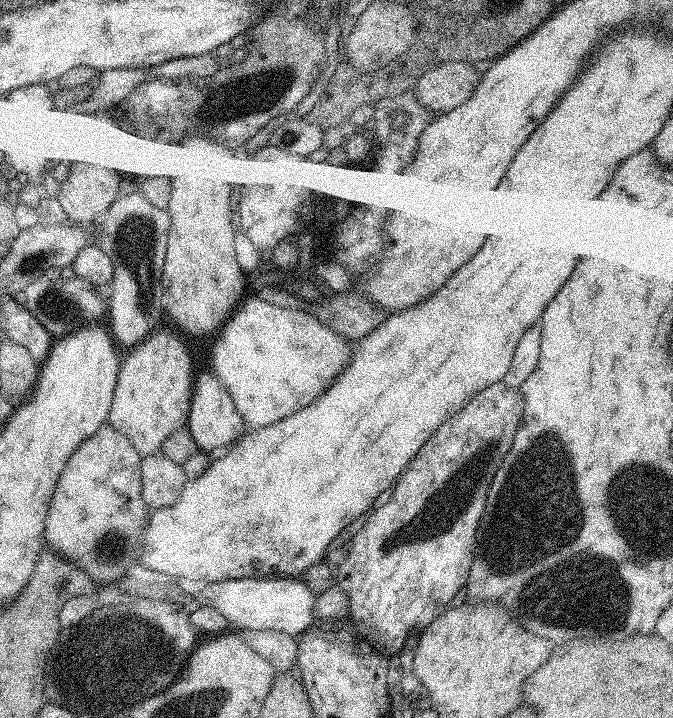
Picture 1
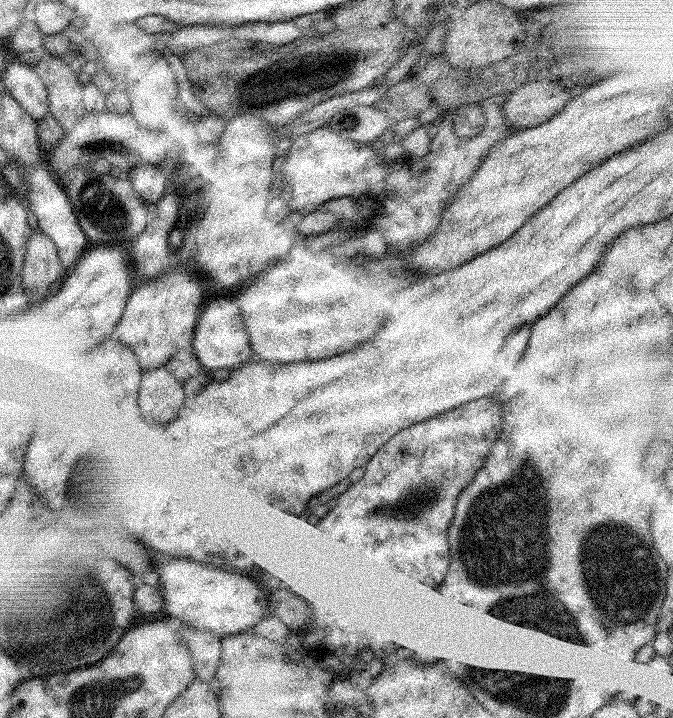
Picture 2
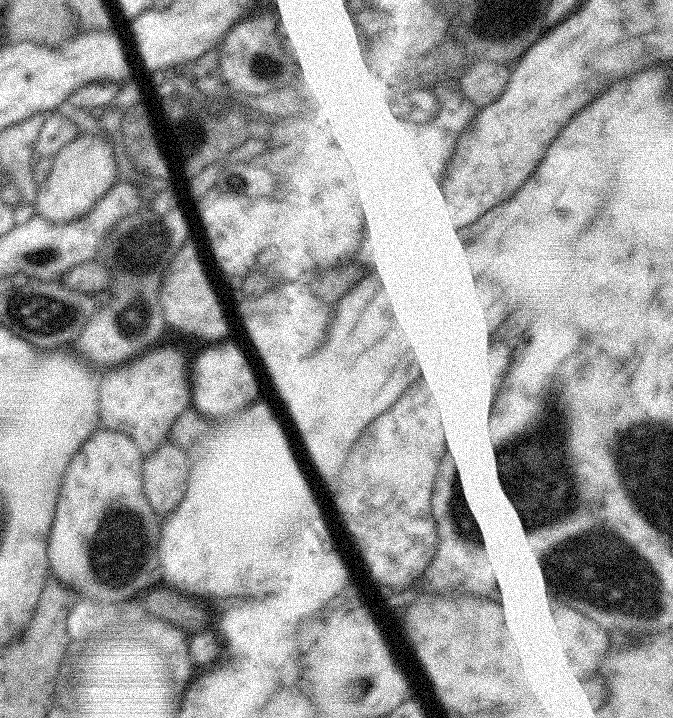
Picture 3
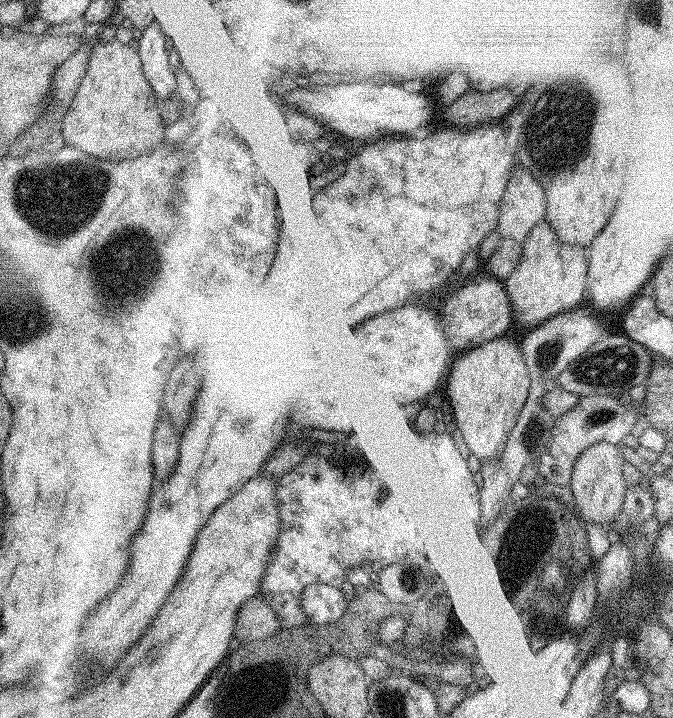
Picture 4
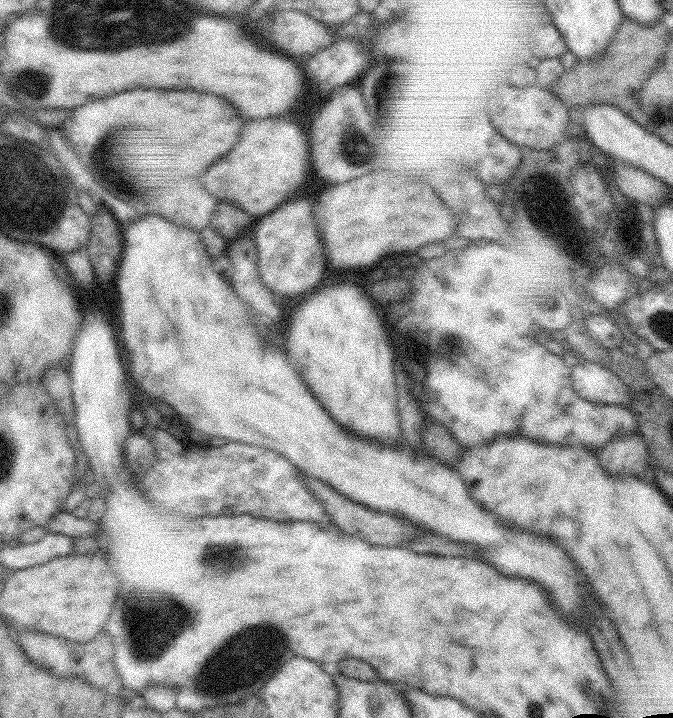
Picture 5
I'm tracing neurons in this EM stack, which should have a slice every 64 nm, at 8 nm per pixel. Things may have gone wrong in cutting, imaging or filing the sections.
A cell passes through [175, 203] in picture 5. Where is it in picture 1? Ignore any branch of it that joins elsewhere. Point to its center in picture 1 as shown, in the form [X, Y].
[163, 478]

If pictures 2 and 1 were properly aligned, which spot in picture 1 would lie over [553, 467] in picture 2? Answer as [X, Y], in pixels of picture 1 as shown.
[570, 424]

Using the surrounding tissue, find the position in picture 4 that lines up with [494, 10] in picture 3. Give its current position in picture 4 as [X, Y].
[268, 692]

